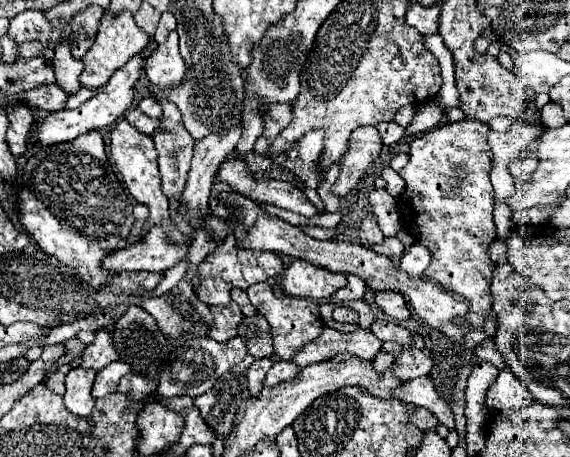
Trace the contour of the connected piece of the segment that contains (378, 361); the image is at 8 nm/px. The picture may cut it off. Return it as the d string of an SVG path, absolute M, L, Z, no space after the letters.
M379 351L374 359L375 370L379 374L383 374L387 369L391 367L394 361L395 357L392 354Z

